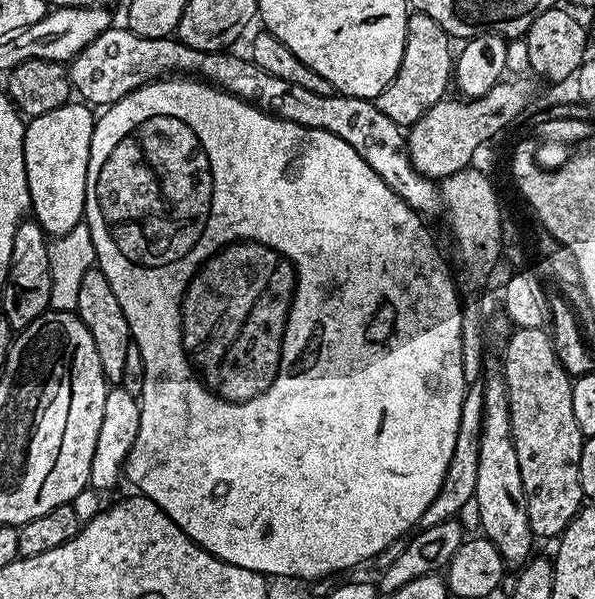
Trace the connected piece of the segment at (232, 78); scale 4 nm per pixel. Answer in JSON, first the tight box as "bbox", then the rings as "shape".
{"bbox":[68,27,443,219],"shape":[[[125,27],[104,30],[77,53],[68,65],[68,78],[73,92],[77,96],[79,93],[83,102],[94,107],[116,103],[141,85],[171,75],[193,75],[219,89],[225,89],[234,97],[274,117],[309,129],[328,131],[344,139],[344,143],[348,143],[348,147],[352,147],[356,155],[360,155],[360,159],[364,159],[364,163],[368,163],[368,167],[372,167],[372,171],[376,171],[376,175],[380,175],[380,179],[384,179],[384,183],[388,183],[388,187],[392,187],[392,191],[396,191],[396,195],[408,203],[408,207],[426,219],[430,219],[433,213],[443,212],[439,186],[431,178],[416,171],[408,155],[403,126],[392,123],[384,111],[377,109],[373,100],[344,97],[337,91],[332,95],[316,95],[316,91],[308,91],[308,87],[300,87],[300,83],[288,83],[288,79],[268,75],[268,71],[264,71],[264,67],[256,67],[249,56],[237,57],[234,51],[196,51],[173,36],[148,39]]]}

